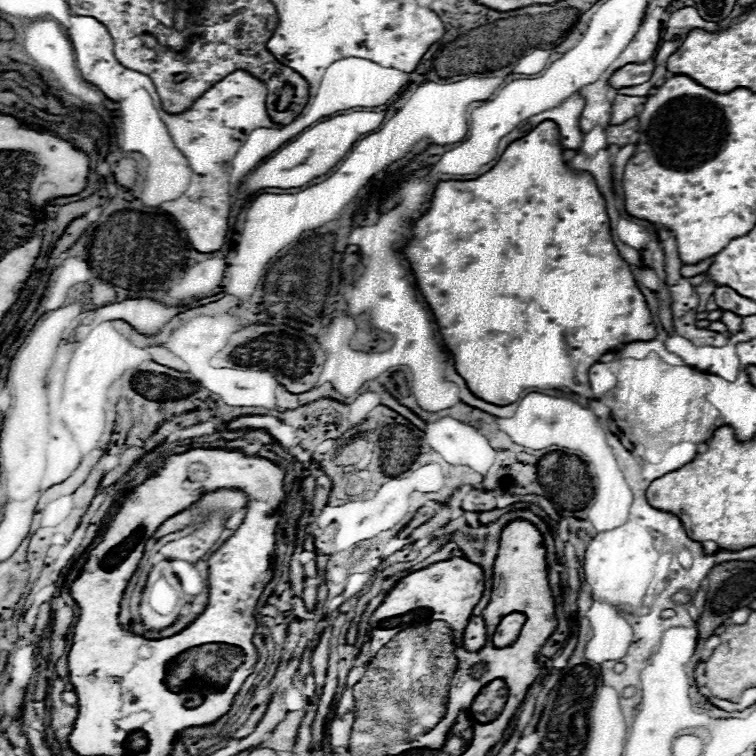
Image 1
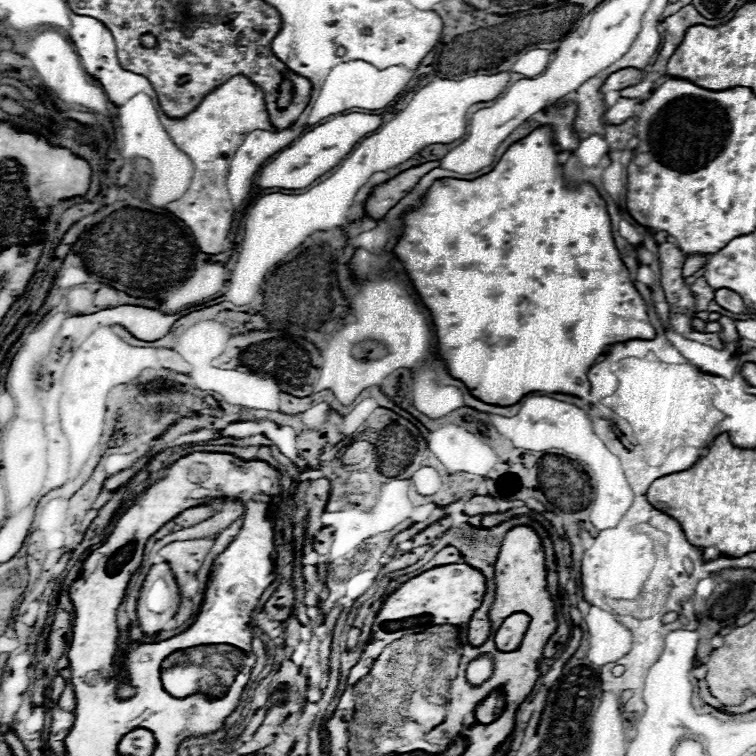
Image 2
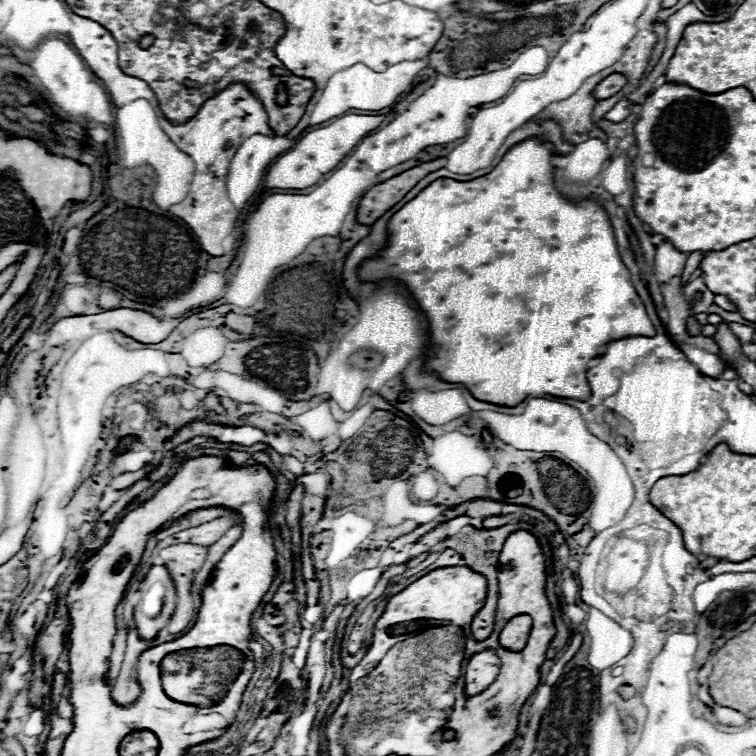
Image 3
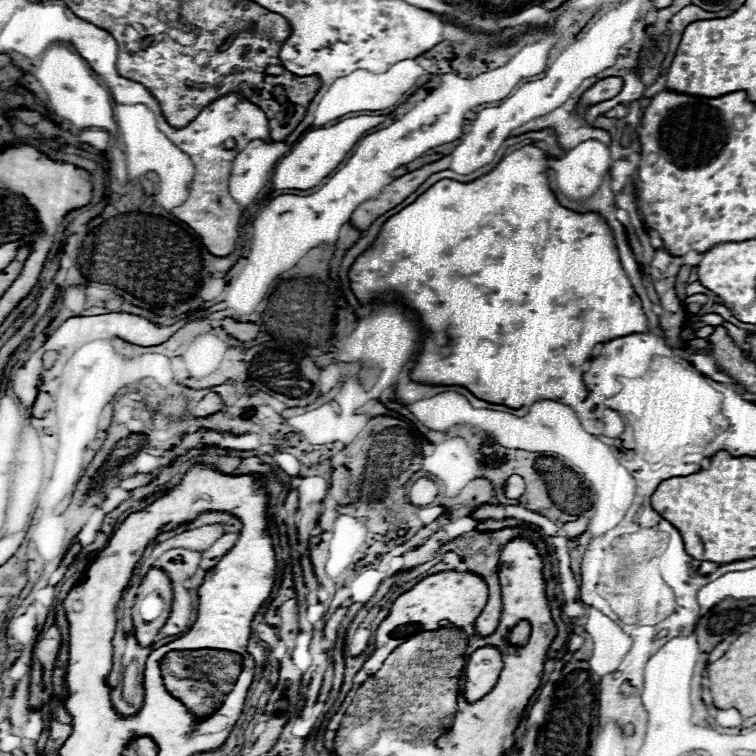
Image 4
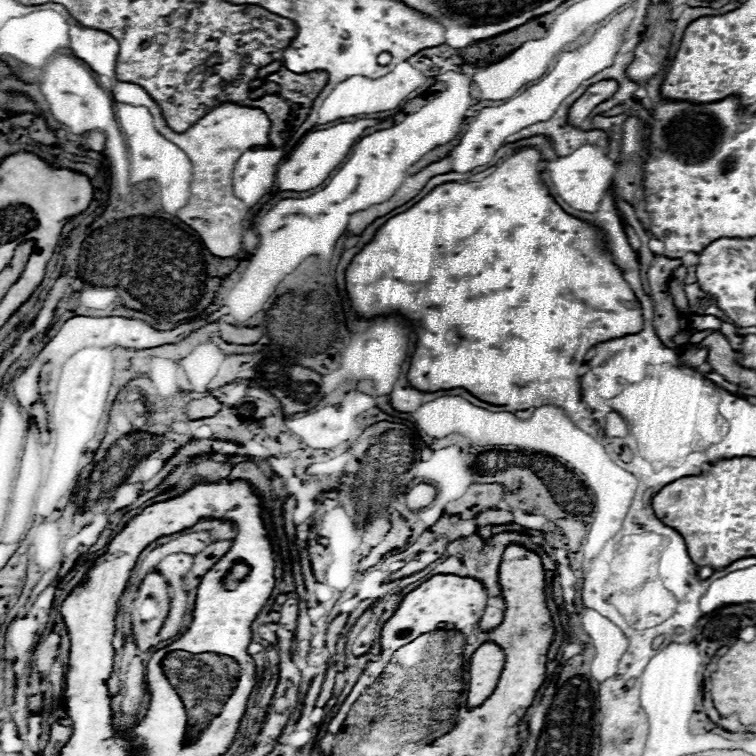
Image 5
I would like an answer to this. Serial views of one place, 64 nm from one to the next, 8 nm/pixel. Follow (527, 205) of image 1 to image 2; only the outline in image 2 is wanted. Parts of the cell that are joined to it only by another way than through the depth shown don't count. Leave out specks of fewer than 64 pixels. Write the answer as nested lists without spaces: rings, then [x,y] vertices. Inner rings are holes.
[[[538,128],[520,142],[512,144],[500,162],[494,166],[492,172],[476,178],[476,180],[454,180],[454,178],[440,178],[436,180],[418,200],[416,206],[402,214],[402,234],[394,248],[396,260],[402,264],[404,272],[408,274],[414,290],[422,298],[422,304],[430,310],[432,322],[436,326],[438,336],[438,358],[444,362],[448,374],[460,382],[464,382],[470,394],[482,402],[498,404],[498,406],[512,406],[518,404],[526,394],[534,392],[556,392],[556,394],[570,394],[578,398],[588,396],[588,378],[586,372],[594,364],[594,360],[614,342],[626,342],[632,338],[652,340],[656,336],[648,314],[646,304],[638,290],[630,280],[630,272],[624,266],[610,228],[610,216],[606,212],[606,202],[598,196],[594,186],[582,184],[578,190],[568,188],[562,182],[560,164],[556,160],[558,152],[554,148],[552,128]]]

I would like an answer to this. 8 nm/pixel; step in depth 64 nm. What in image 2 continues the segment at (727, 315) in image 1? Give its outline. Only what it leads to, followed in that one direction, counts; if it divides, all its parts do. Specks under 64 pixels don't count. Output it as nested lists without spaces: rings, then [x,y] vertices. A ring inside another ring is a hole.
[[[722,316],[718,322],[720,322],[720,326],[722,326],[720,336],[722,336],[722,342],[724,342],[724,344],[730,344],[730,342],[738,342],[738,340],[740,340],[740,336],[738,336],[738,332],[736,332],[736,328],[734,328],[734,320],[732,320],[732,318]]]

